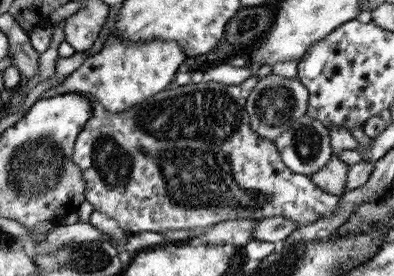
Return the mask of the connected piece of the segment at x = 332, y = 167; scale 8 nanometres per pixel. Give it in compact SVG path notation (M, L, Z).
M334 154L327 164L310 176L315 186L323 189L325 192L341 196L347 190L347 177L350 164L343 162Z

